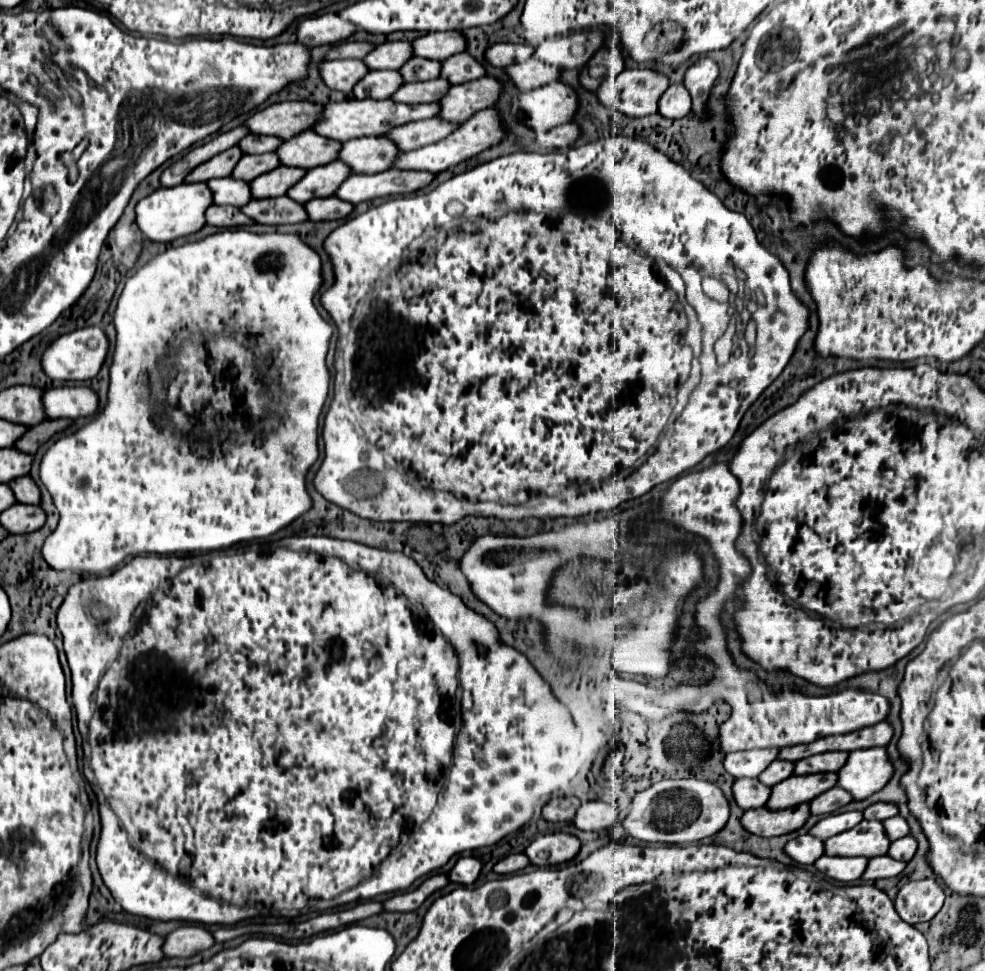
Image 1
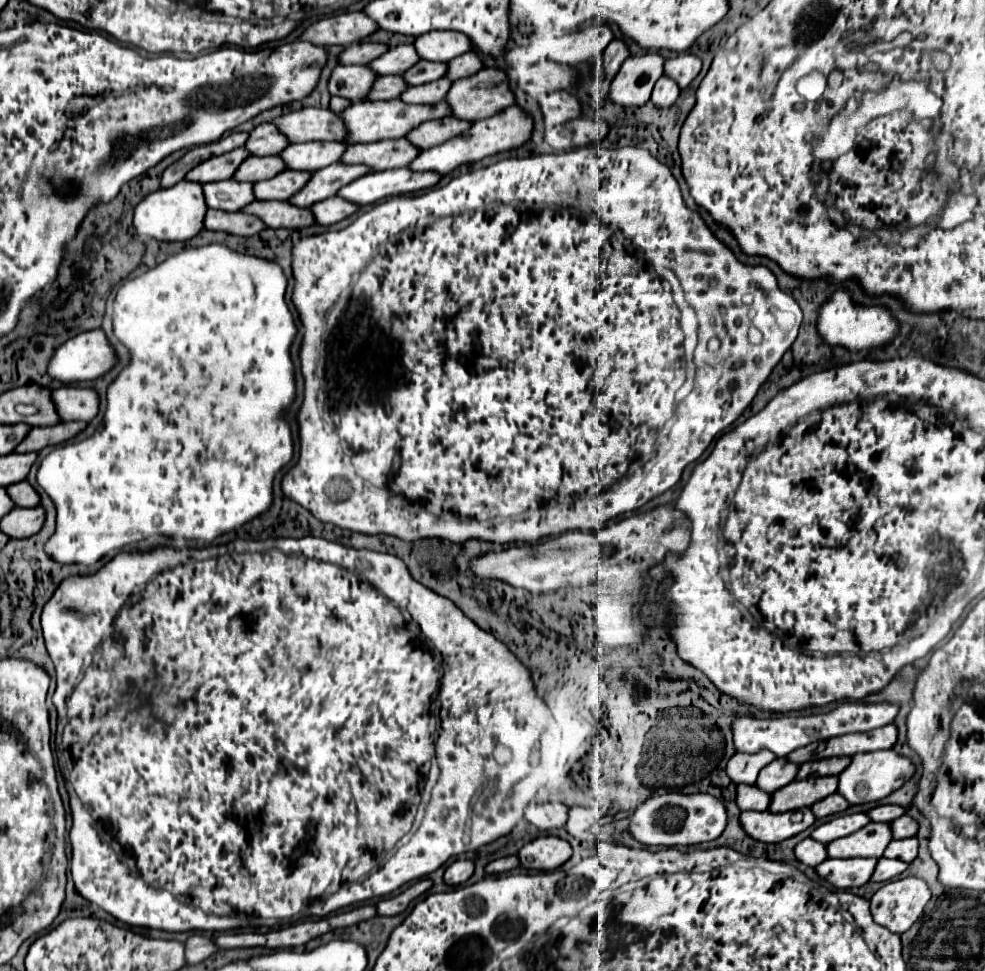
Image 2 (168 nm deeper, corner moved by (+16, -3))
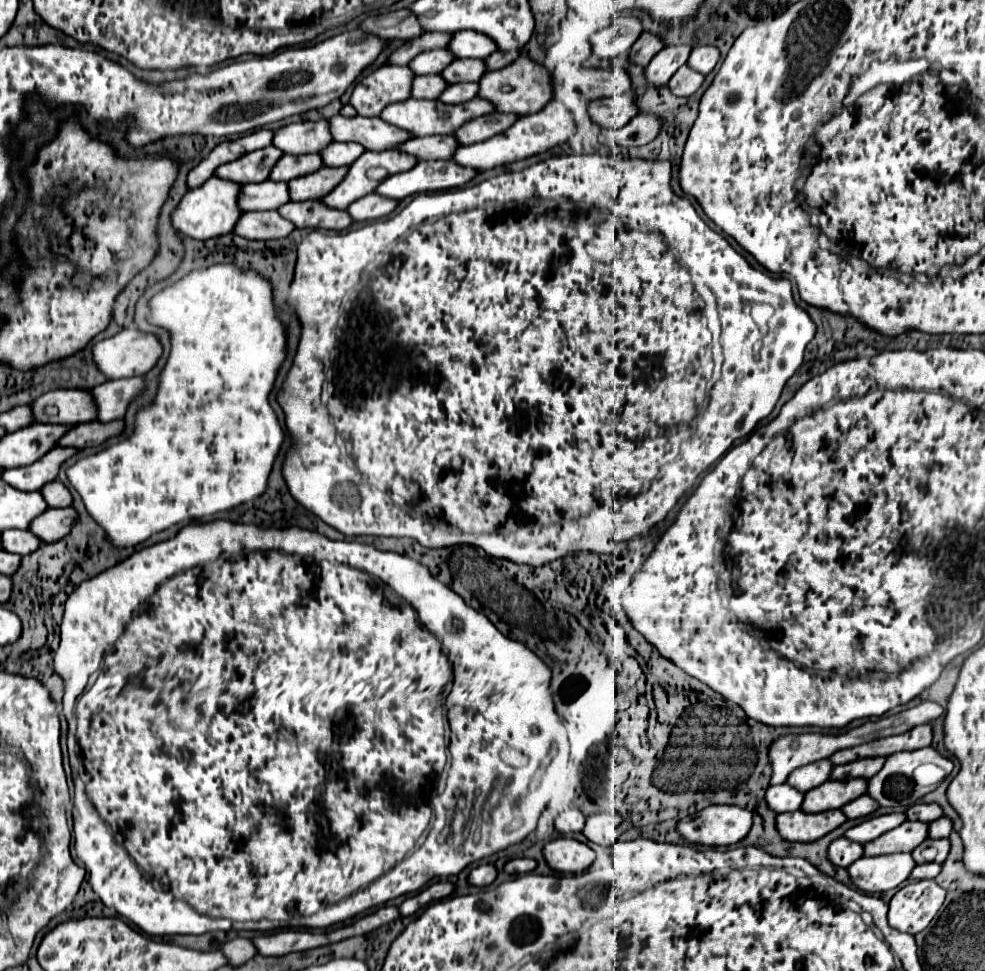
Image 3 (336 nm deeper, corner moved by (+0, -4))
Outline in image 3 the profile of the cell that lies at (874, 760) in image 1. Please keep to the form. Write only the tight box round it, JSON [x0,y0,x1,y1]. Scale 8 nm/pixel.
[868,748,954,808]

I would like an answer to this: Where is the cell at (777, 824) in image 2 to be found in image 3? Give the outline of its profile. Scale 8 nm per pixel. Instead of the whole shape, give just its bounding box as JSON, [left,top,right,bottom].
[776,810,846,842]

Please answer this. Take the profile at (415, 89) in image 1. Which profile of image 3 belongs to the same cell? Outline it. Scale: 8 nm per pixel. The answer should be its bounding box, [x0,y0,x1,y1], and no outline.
[438,82,478,104]

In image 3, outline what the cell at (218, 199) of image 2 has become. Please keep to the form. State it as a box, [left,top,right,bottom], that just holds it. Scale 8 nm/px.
[238,180,288,212]

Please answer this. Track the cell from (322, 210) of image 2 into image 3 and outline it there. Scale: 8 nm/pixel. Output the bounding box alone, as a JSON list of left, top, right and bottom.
[346,194,396,222]

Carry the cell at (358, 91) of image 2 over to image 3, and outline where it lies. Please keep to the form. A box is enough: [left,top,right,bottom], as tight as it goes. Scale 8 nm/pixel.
[350,64,412,116]

